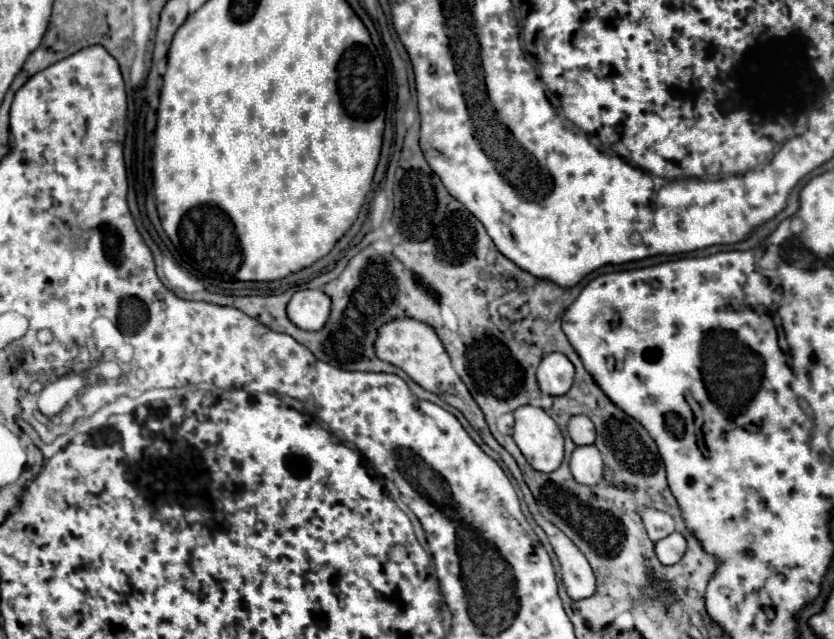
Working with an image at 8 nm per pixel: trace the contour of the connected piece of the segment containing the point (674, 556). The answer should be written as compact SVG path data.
M668 535L656 543L656 555L664 565L674 565L682 559L686 551L686 541L682 535Z

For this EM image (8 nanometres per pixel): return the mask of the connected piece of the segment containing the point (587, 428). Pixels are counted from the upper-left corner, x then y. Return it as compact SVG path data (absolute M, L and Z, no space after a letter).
M574 415L568 423L568 435L576 445L592 445L596 439L594 425L586 415Z

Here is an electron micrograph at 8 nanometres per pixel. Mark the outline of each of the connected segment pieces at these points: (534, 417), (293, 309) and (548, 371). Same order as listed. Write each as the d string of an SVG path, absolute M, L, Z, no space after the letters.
M524 405L514 413L514 441L526 461L542 473L552 473L564 459L564 437L552 417L532 405Z
M322 289L298 291L288 303L288 317L304 331L320 331L330 317L332 301Z
M550 353L544 355L540 367L538 367L538 383L542 393L548 395L566 395L572 387L574 379L574 365L568 361L562 353Z

